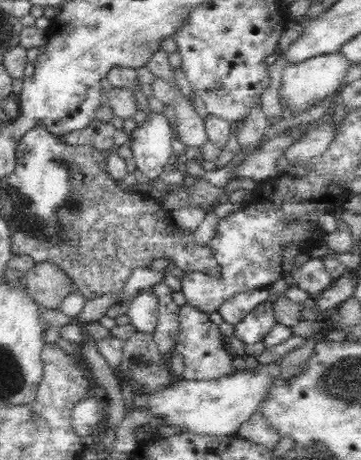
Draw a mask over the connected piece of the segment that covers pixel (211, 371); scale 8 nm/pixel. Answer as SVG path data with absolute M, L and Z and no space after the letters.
M188 303L182 304L179 306L177 319L179 327L174 344L185 364L181 376L186 379L212 378L234 370L232 356L221 347L218 327L208 319L204 311Z

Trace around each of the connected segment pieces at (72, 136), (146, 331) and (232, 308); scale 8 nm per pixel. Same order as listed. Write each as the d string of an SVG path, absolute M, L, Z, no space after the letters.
M93 118L83 129L68 132L63 139L71 145L88 145L102 151L113 145L114 130L110 122Z
M144 290L132 297L132 306L127 312L129 324L142 336L154 336L158 326L157 306L154 297Z
M268 287L264 289L248 289L224 299L215 308L215 311L223 322L235 325L243 316L260 306L262 302L266 302L268 298L270 298Z

